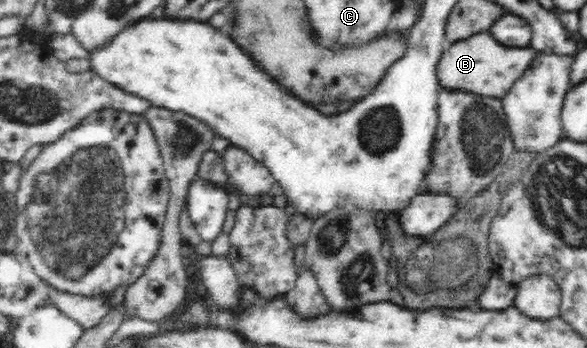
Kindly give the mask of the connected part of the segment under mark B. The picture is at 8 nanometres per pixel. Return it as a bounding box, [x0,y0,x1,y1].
[435,31,538,98]

